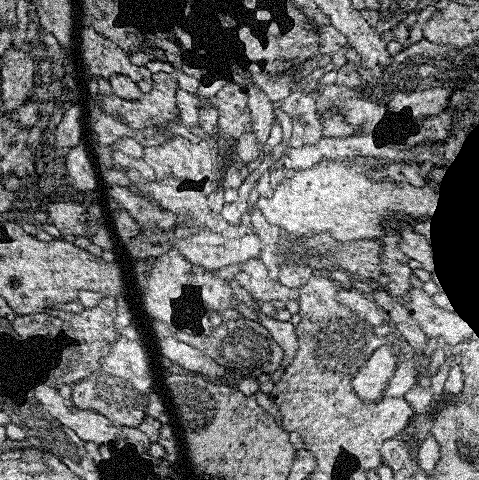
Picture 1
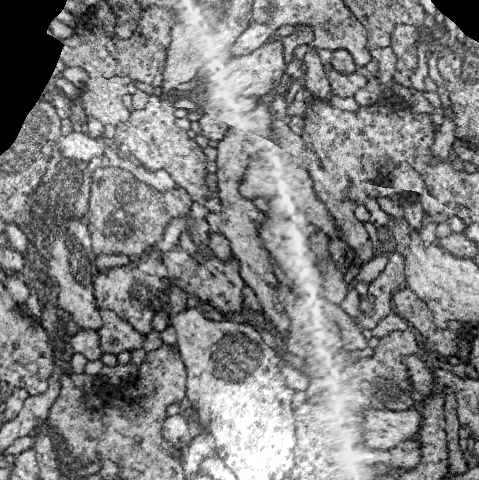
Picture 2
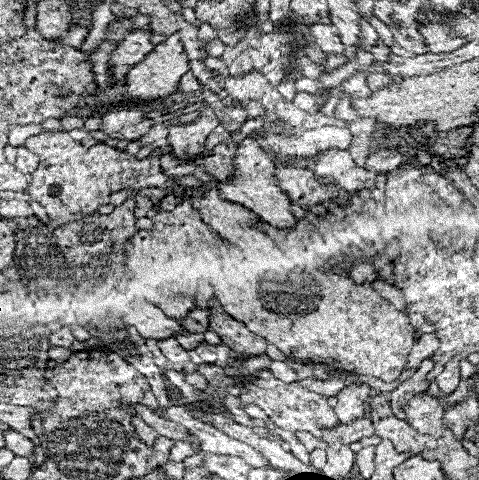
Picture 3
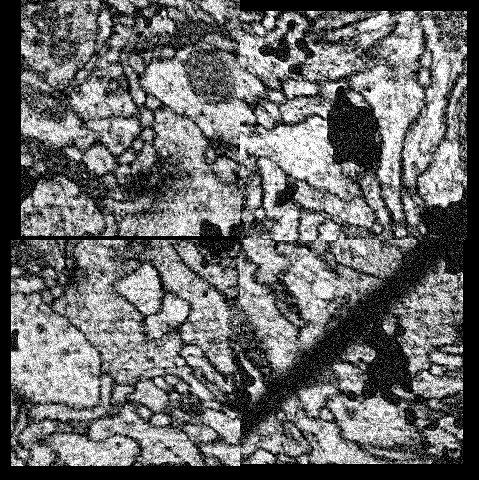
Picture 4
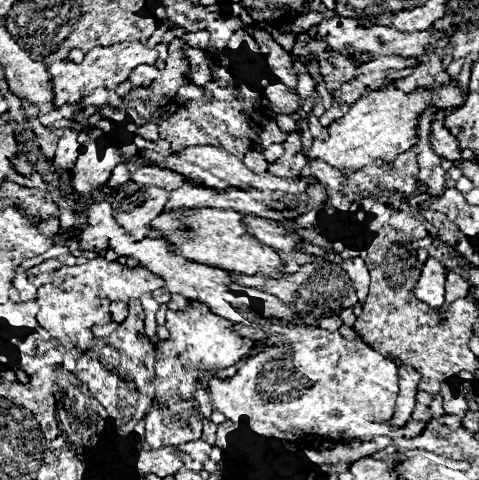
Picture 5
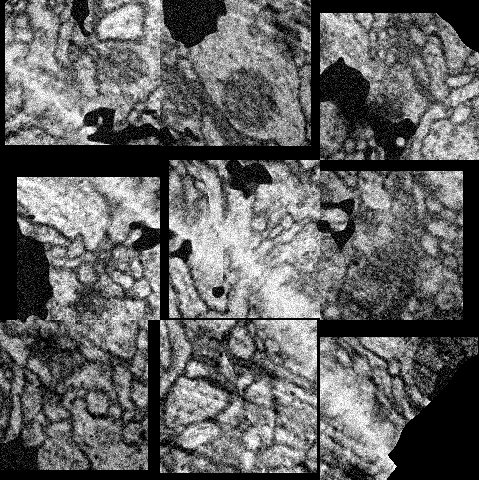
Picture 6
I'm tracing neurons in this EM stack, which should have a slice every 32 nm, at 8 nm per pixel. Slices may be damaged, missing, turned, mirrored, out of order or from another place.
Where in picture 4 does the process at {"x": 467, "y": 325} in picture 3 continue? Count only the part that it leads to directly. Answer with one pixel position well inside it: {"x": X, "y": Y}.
{"x": 113, "y": 325}

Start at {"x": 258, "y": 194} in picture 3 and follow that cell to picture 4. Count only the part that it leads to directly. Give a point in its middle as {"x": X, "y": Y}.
{"x": 376, "y": 419}

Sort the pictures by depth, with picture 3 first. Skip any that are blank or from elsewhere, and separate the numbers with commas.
3, 1, 5, 6, 2, 4

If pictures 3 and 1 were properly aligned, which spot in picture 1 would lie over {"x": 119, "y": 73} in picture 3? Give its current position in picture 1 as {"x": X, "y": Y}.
{"x": 58, "y": 159}

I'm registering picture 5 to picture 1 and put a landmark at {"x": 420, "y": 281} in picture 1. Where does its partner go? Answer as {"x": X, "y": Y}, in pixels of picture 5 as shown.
{"x": 454, "y": 180}

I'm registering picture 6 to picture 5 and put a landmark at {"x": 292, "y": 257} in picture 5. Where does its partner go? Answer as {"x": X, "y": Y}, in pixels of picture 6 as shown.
{"x": 190, "y": 189}

